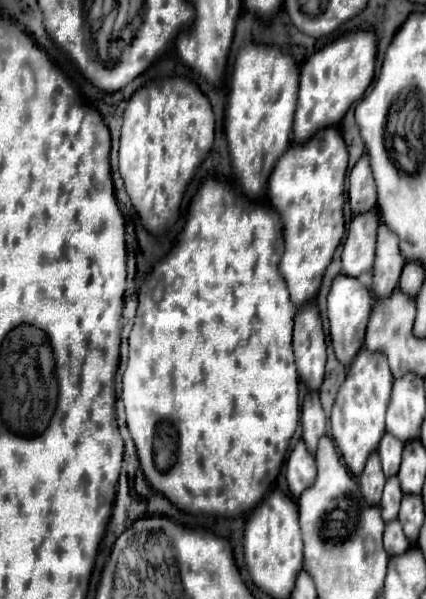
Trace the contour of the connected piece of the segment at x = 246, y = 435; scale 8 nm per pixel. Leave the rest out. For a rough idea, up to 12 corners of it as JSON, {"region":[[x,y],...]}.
{"region":[[207,178],[139,292],[125,468],[249,514],[300,415],[281,216]]}

